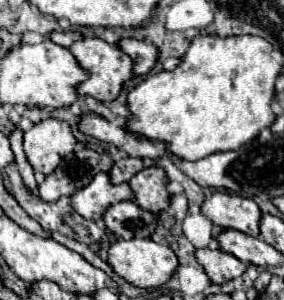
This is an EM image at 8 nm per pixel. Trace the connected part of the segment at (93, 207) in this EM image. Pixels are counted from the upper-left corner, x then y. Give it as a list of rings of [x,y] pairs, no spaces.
[[[100,172],[98,176],[94,176],[94,180],[78,190],[72,196],[72,208],[84,216],[84,218],[92,218],[92,220],[100,220],[106,212],[106,208],[110,208],[112,204],[118,204],[122,200],[132,200],[134,192],[128,184],[112,184],[110,174],[108,172]]]

